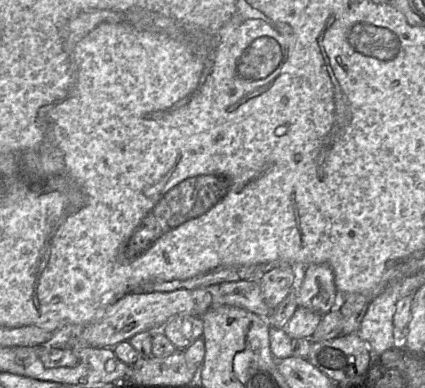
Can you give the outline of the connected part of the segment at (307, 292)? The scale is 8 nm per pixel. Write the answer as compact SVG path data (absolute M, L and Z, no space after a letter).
M309 264L298 294L298 307L322 316L337 308L341 293L337 291L333 270L326 264Z

